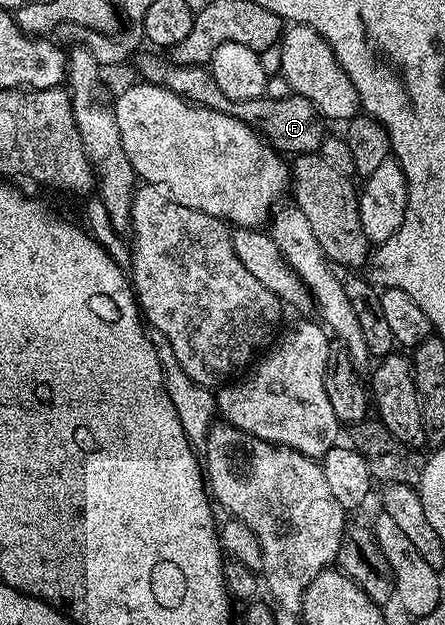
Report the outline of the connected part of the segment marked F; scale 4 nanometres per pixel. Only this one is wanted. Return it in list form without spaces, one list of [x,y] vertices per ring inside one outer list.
[[[141,53],[137,57],[137,73],[142,82],[158,85],[179,95],[184,101],[192,101],[194,105],[202,105],[208,109],[218,109],[251,128],[260,131],[265,140],[282,155],[298,153],[316,153],[327,136],[326,122],[317,108],[307,99],[296,95],[289,97],[256,97],[246,101],[232,101],[219,91],[219,83],[215,83],[213,74],[208,68],[199,65],[176,65],[168,56],[156,57],[153,53]]]

